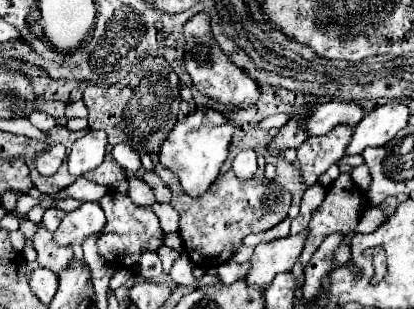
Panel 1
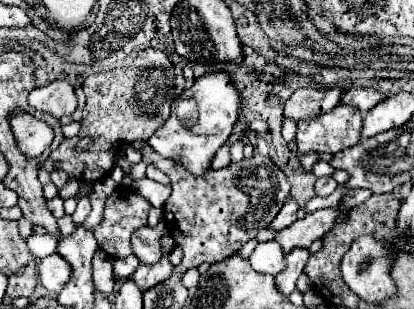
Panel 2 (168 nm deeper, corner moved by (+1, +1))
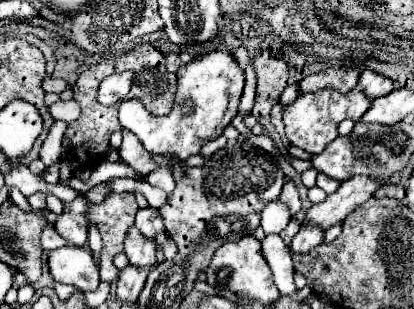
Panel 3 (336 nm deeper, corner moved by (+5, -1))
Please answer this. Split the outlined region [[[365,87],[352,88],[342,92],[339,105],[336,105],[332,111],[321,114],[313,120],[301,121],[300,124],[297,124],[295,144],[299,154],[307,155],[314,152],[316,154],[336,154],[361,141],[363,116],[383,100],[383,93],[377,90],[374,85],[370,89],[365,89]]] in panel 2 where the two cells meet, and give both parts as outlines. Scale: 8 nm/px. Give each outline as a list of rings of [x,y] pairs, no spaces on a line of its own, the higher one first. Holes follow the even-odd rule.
[[[374,85],[370,89],[352,88],[349,91],[342,92],[340,96],[340,105],[348,105],[359,109],[361,114],[365,115],[367,111],[373,109],[380,101],[383,100],[383,93],[377,90]]]
[[[336,105],[332,111],[321,114],[313,120],[301,121],[297,124],[295,144],[299,154],[307,155],[331,153],[336,154],[356,145],[361,141],[363,114],[359,109],[348,105]]]

